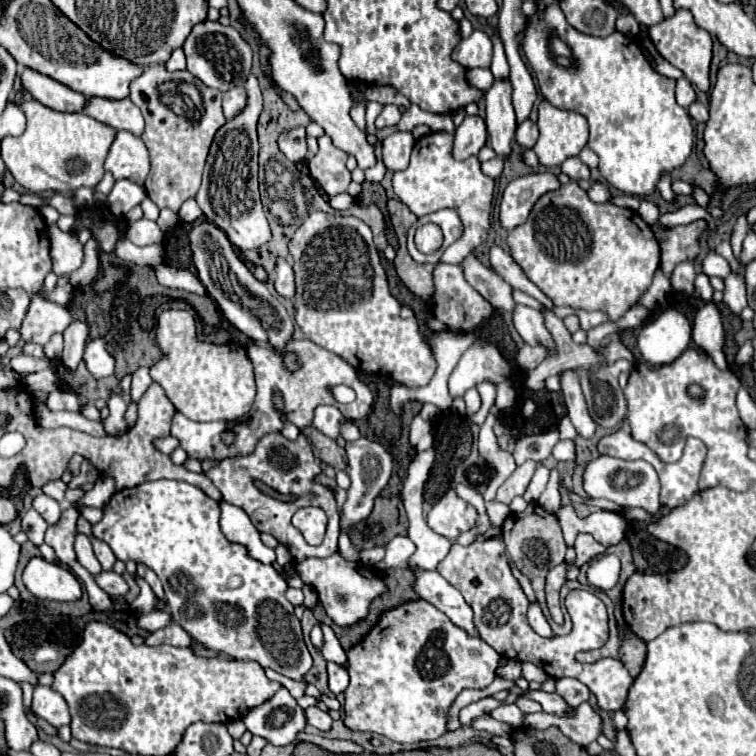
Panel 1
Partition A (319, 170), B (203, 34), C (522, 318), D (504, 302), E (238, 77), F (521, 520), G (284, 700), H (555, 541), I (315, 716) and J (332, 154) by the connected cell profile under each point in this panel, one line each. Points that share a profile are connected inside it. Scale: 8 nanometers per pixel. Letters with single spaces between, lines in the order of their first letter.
A J
B E
C
D
F H
G
I

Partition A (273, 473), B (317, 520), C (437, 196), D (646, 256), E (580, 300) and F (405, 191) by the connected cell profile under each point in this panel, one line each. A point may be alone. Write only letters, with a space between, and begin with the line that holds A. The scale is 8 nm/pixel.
A
B
C F
D E

